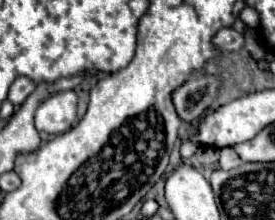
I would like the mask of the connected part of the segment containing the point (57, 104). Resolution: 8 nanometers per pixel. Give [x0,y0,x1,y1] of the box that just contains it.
[35,90,77,134]

